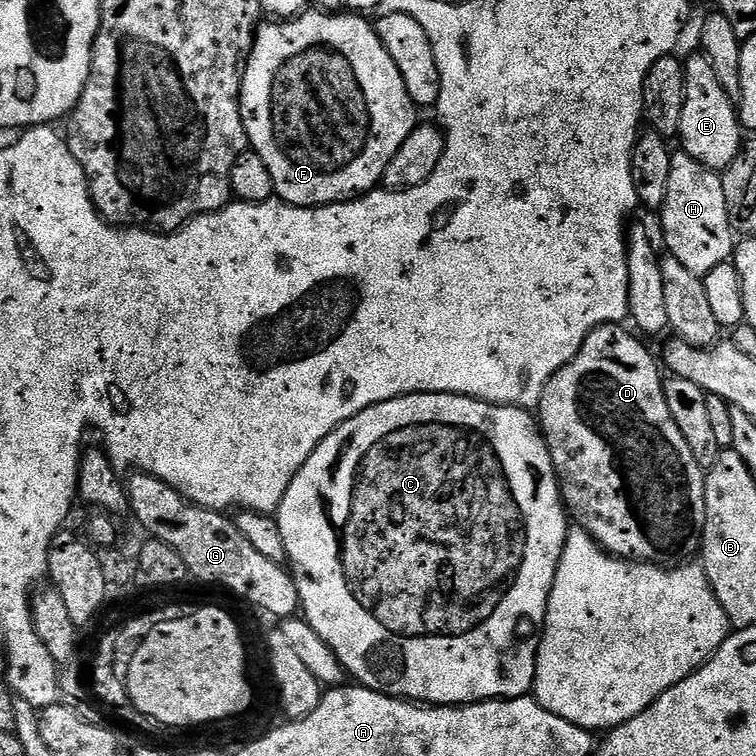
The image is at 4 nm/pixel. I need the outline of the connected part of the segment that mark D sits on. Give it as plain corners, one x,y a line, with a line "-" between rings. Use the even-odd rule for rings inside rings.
600,324
596,329
588,335
586,342
582,342
582,350
578,350
578,354
574,354
574,358
566,366
562,366
562,370
558,370
558,374
554,374
554,378
550,378
550,382
546,382
546,390
542,394
540,399
540,406
538,409
538,423
540,431
544,434
544,441
546,446
550,450
550,458
552,459
552,465
556,471
556,480
560,484
560,499
564,501
565,509
574,521
575,527
581,528
589,532
593,538
600,543
601,549
607,552
609,556
613,558
619,558
621,560
635,560
641,564
658,564
661,566
671,565
673,562
688,562
693,559
692,556
701,551
702,548
702,533
704,530
704,523
706,522
706,490
704,489
704,478
706,475
705,469
698,466
698,462
694,462
694,453
690,451
690,446
686,442
686,438
682,438
682,430
678,430
678,425
674,422
674,417
670,415
670,406
666,406
666,394
664,393
665,377
660,376
662,373
661,365
652,357
652,352
643,344
645,341
641,339
639,335
631,336
630,333
624,329
624,326
620,324

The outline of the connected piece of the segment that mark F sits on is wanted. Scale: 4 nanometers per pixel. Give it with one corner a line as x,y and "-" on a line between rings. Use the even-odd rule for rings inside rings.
305,10
291,20
261,23
256,30
256,41
240,87
240,113
251,151
256,152
258,158
266,162
266,166
270,166
270,178
274,178
276,196
286,204
299,208
319,208
321,204
338,204
373,191
383,181
386,166
390,166
394,154
402,150
402,142
410,138
418,123
418,109
412,103
410,94
406,94
406,82
402,82
402,74
398,74
398,66
394,66
394,58
386,54
386,46
382,46
382,38
378,38
373,21
363,20
360,16
363,15
349,14
344,10

